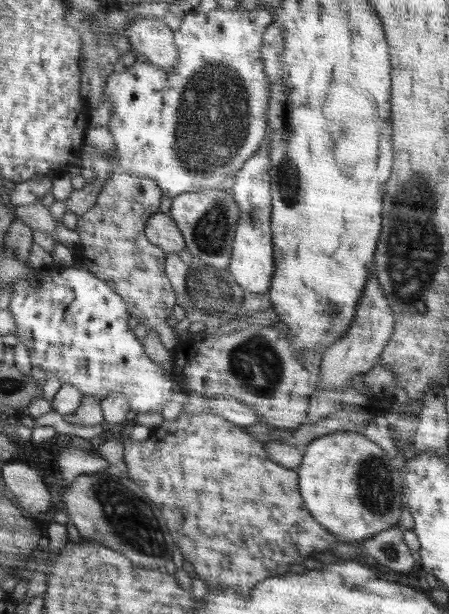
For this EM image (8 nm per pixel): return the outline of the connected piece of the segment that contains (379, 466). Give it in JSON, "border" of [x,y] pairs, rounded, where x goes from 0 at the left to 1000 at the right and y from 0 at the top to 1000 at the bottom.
{"border":[[[755,702],[739,704],[702,717],[695,717],[673,731],[673,754],[664,765],[664,795],[670,805],[670,811],[675,816],[675,822],[697,840],[702,840],[702,847],[715,853],[715,857],[724,857],[737,870],[746,870],[755,879],[786,883],[786,879],[817,879],[826,876],[826,873],[835,873],[835,870],[844,870],[857,863],[871,863],[871,860],[884,860],[891,852],[891,840],[898,831],[898,790],[889,788],[889,759],[880,752],[878,746],[862,739],[857,733],[849,731],[844,725],[831,721],[822,717],[808,705],[804,704],[777,704],[777,702]]]}

